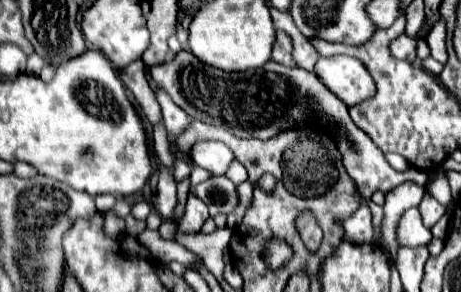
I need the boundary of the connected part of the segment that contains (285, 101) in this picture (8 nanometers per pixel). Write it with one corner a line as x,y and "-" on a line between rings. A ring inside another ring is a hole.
178,51
170,55
164,63
152,65
150,69
154,81
172,97
172,101
184,109
192,119
230,131
240,139
270,139
272,135
294,131
302,127
314,127
332,137
336,149
340,151
342,165
358,187
364,201
374,191
388,193
400,183
414,181
424,185
428,179
426,171
416,171
408,167
406,171
392,169
384,153
372,143
372,139
352,123
348,107
324,87
324,83
310,71
298,67
284,67
276,61
266,61
258,69
248,69
242,73
226,73
210,67
196,59
190,51

